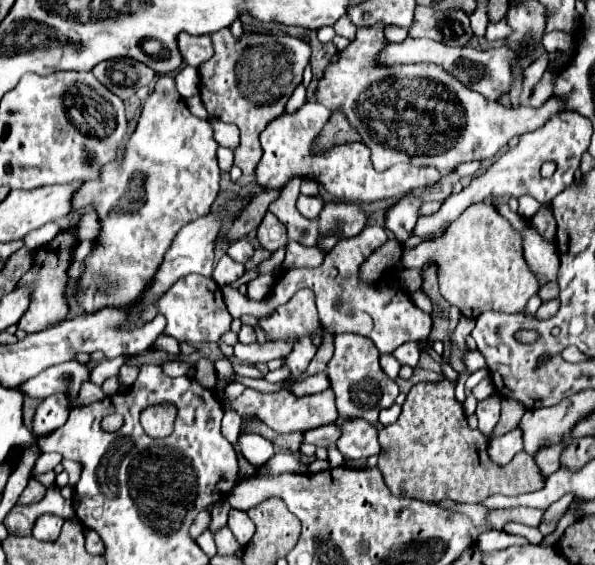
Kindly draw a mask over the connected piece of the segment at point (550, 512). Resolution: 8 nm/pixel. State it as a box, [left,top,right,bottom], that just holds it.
[539,495,573,535]

